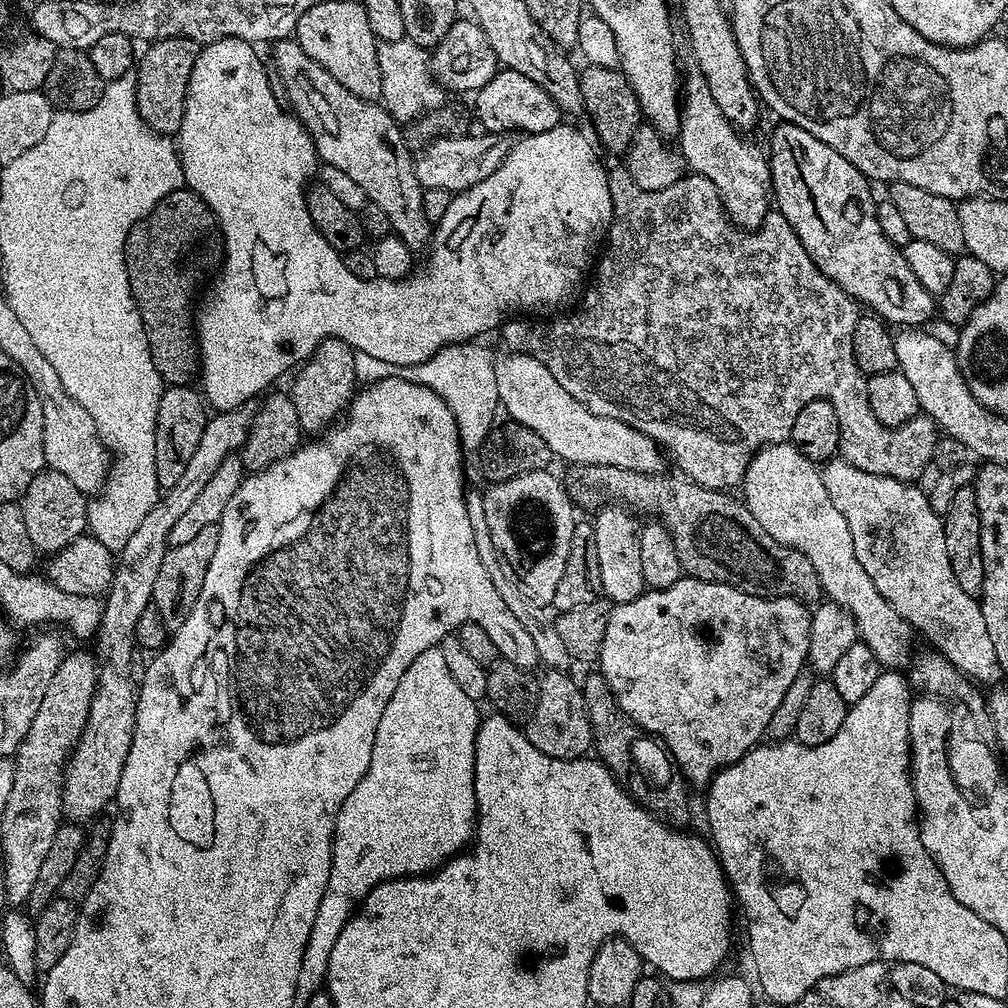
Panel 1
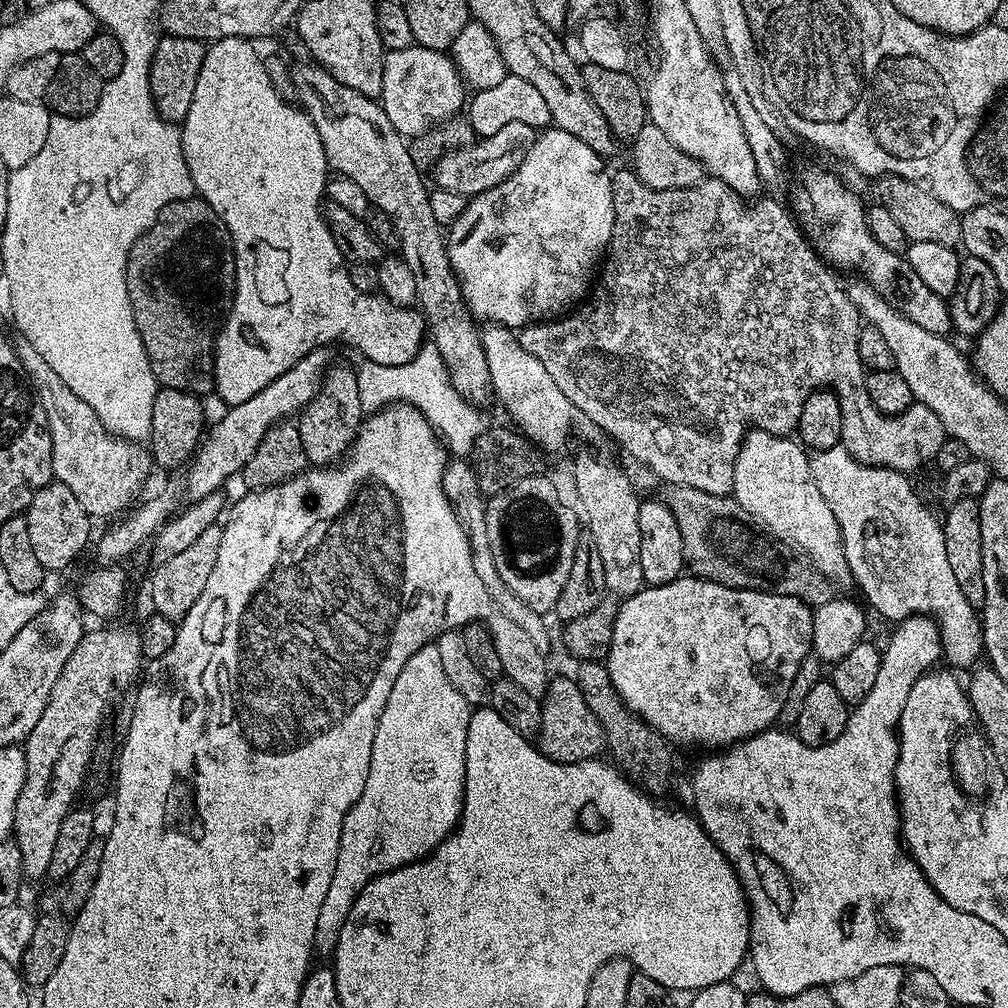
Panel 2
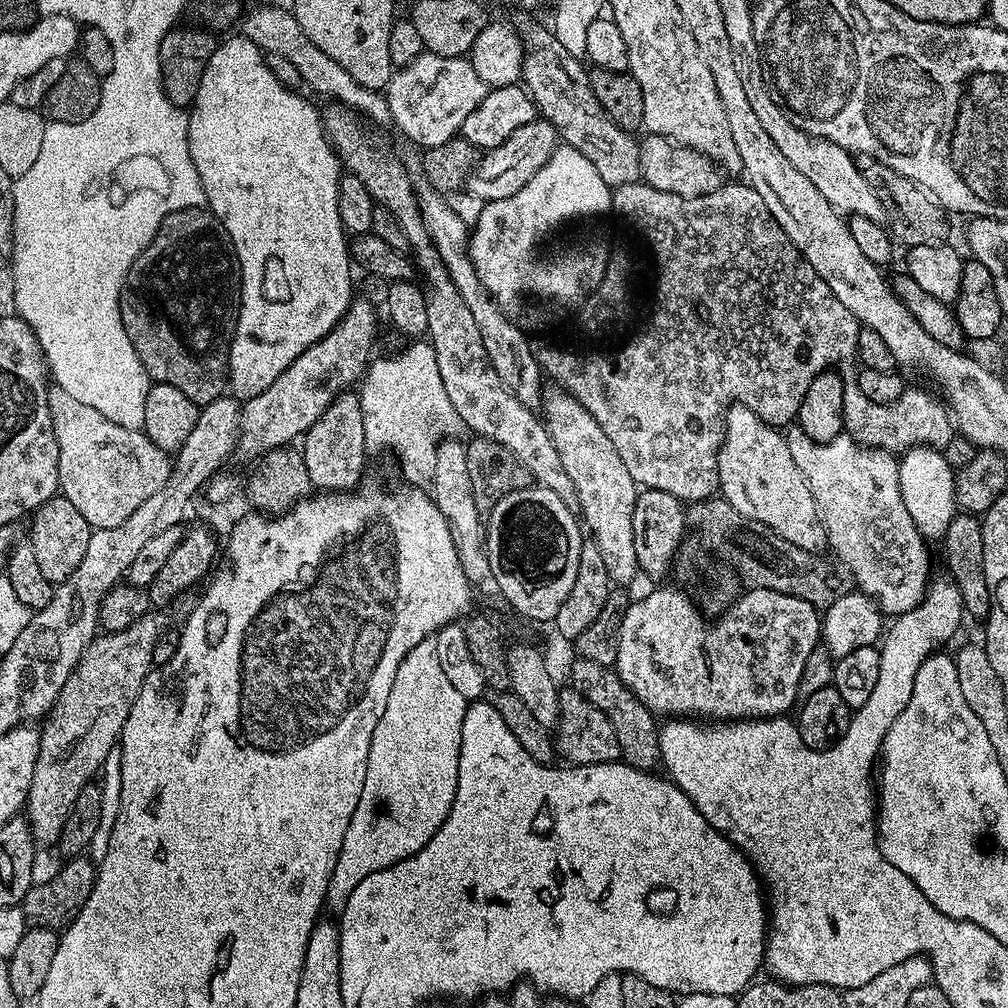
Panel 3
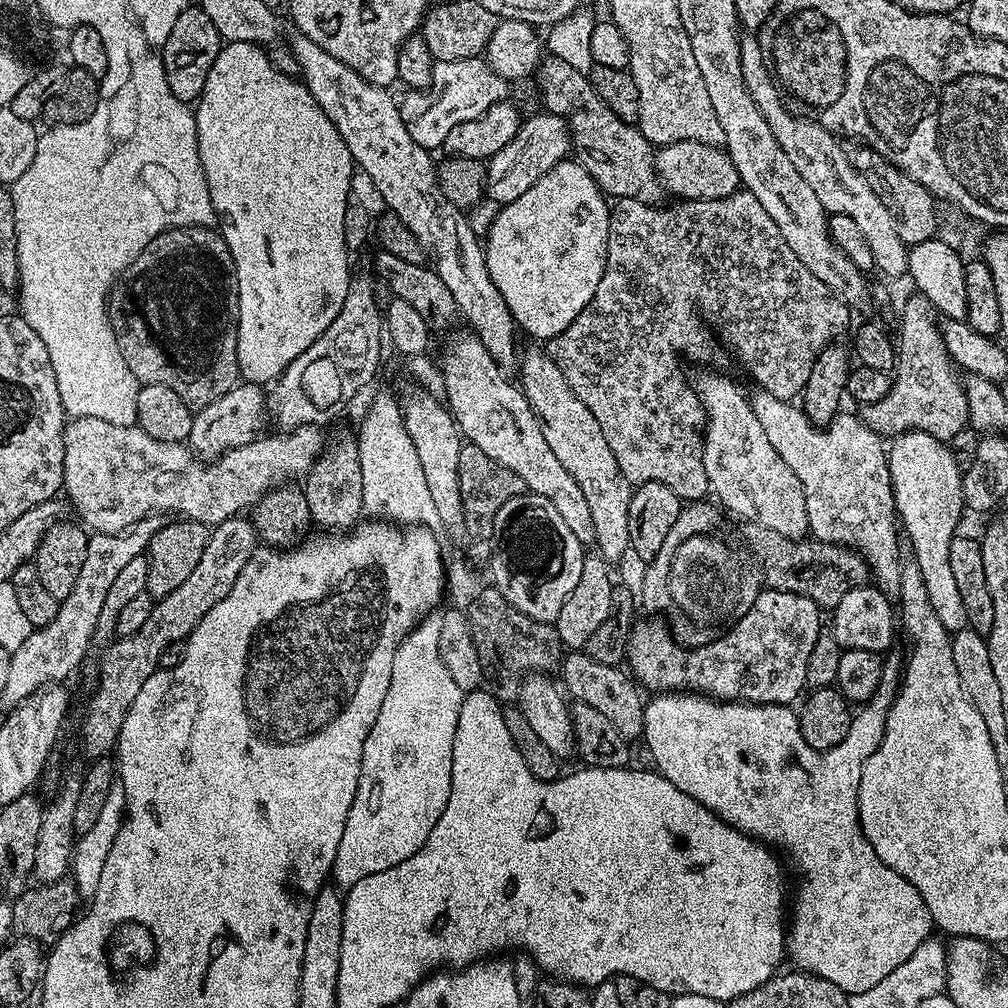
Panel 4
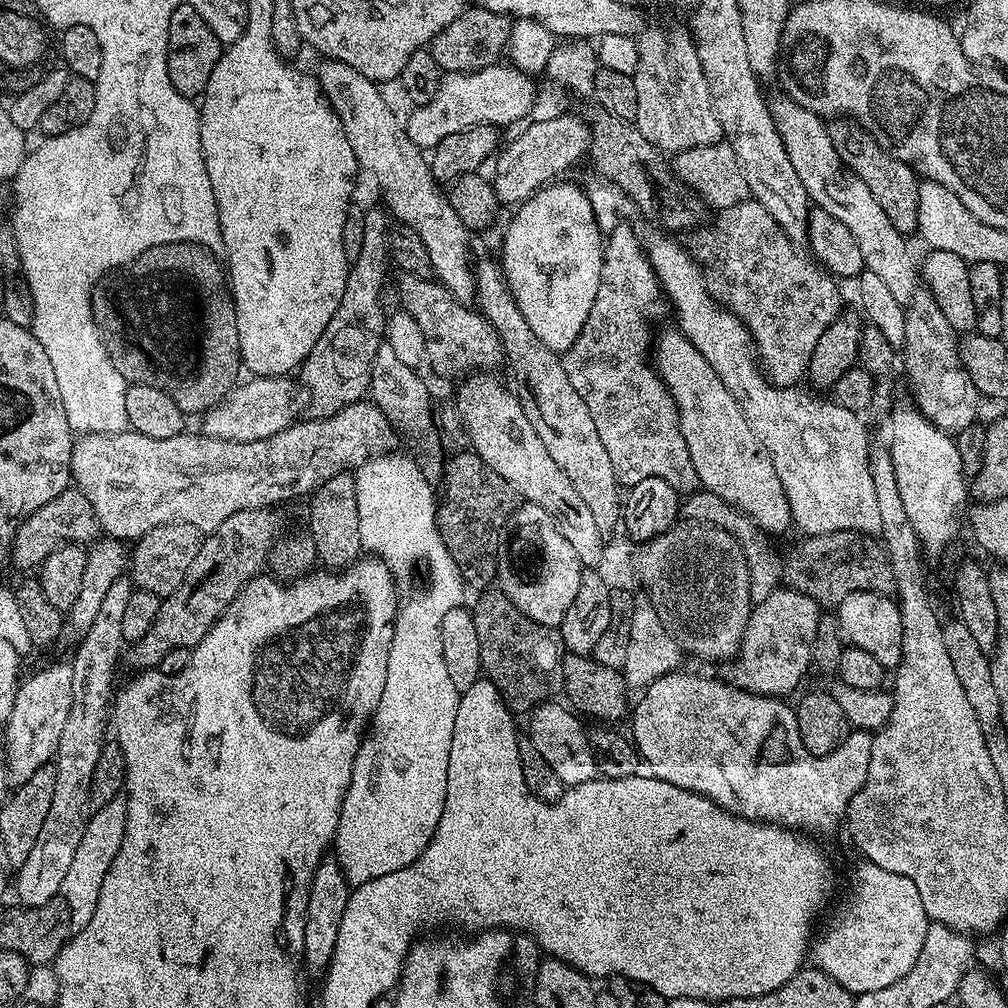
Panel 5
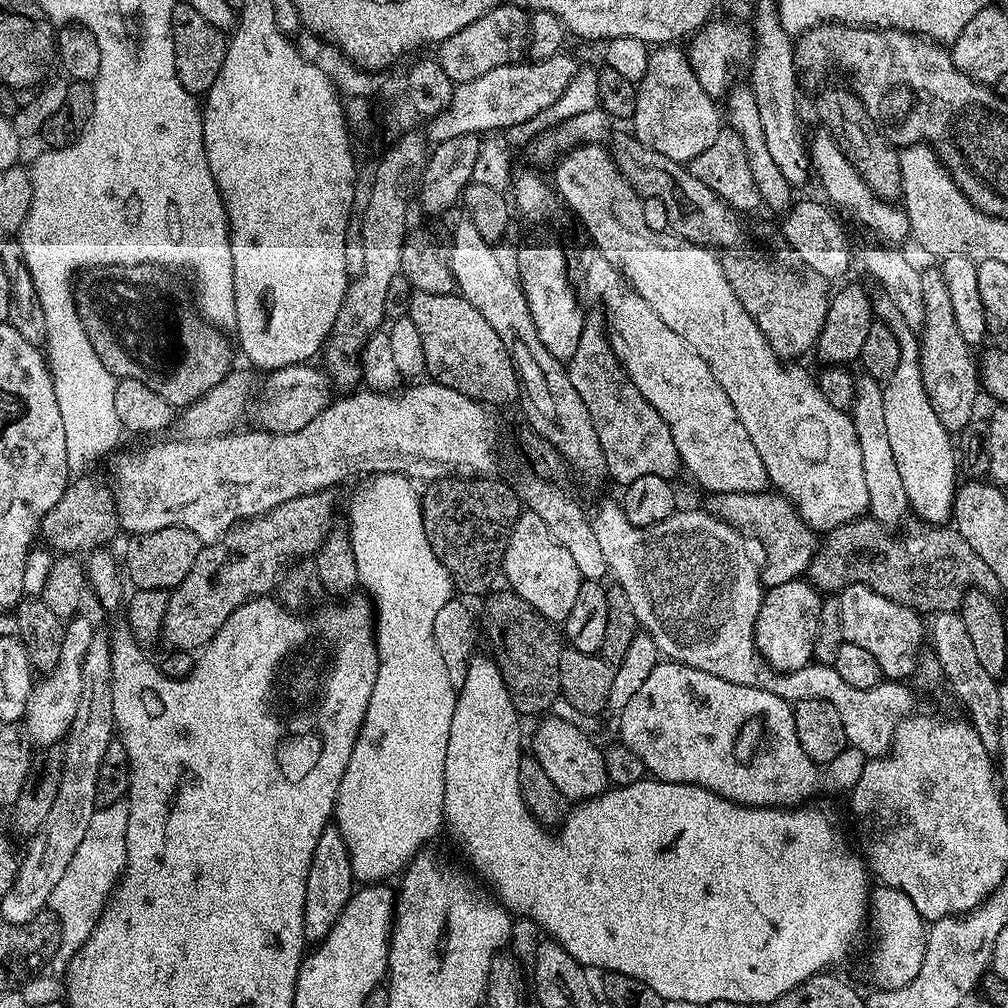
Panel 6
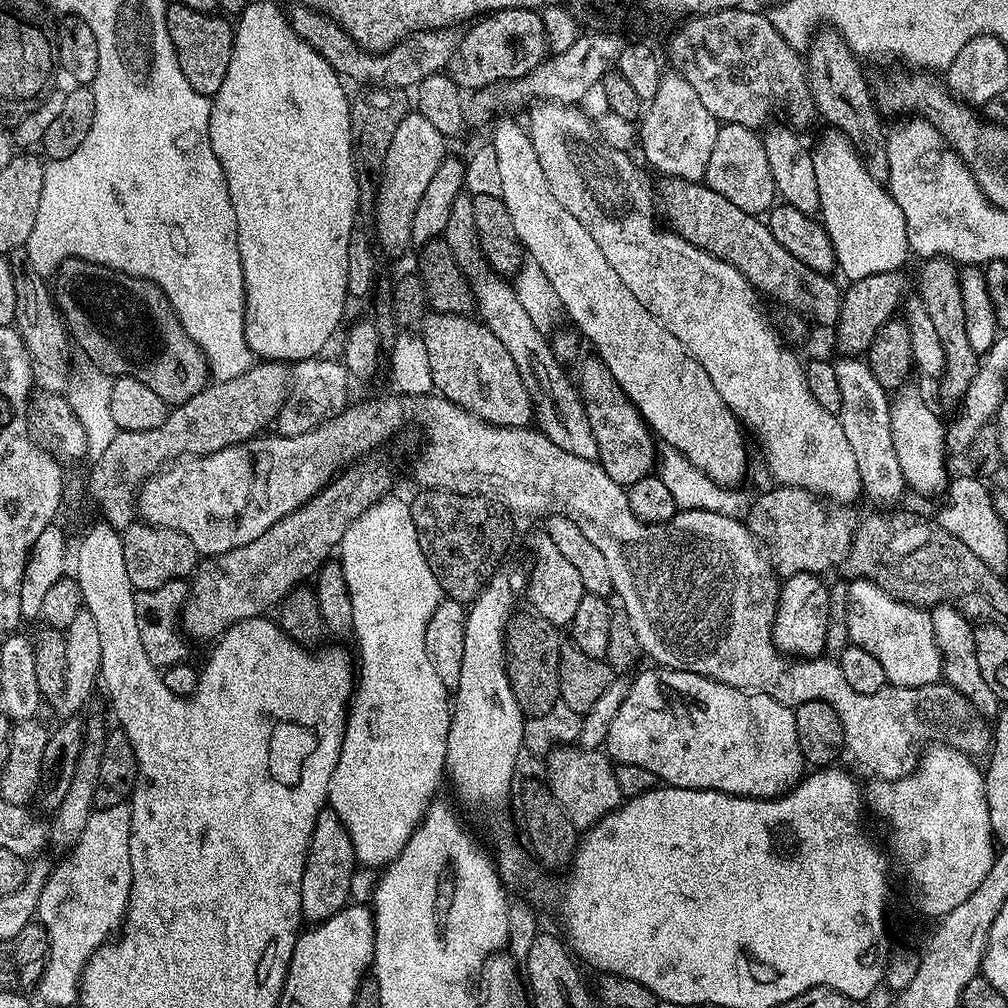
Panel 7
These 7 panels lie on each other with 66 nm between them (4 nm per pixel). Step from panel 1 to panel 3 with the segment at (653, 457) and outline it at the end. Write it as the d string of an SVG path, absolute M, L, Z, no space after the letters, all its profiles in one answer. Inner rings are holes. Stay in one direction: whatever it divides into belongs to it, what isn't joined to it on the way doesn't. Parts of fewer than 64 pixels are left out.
M429 184L422 186L416 192L421 216L454 286L458 286L458 294L462 296L462 302L466 302L467 309L474 317L474 322L478 326L478 335L482 338L482 346L486 346L486 358L490 358L498 378L521 402L529 406L539 405L542 399L540 363L536 361L533 345L528 345L528 340L524 337L527 336L525 329L521 328L515 320L508 319L508 315L492 301L492 295L488 293L486 286L482 286L468 254L470 226L456 216L450 209L447 199L433 186Z

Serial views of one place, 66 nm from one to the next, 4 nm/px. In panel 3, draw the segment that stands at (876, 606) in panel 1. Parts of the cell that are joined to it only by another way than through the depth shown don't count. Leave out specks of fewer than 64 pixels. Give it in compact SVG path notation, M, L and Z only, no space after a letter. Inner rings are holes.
M733 403L726 412L724 440L716 456L716 479L719 495L738 514L755 521L775 536L781 536L799 548L819 553L825 547L824 527L818 518L810 486L790 458L788 441L773 425L767 424L754 410Z

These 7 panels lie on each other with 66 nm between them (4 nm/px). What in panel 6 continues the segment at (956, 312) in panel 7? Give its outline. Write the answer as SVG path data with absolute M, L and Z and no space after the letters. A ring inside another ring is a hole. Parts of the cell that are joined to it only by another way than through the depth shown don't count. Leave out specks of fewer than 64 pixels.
M939 267L924 268L921 271L922 302L925 304L925 322L919 333L920 369L930 406L950 434L959 434L965 426L973 423L972 411L976 408L976 395L982 389L978 379L978 364L972 360L973 349L958 331L954 310L950 307L950 293L946 290L946 278L942 278Z

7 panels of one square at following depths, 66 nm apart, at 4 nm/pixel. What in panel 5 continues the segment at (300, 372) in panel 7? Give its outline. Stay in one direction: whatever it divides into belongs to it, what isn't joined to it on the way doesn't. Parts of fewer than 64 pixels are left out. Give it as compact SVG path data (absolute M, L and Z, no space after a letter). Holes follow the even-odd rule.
M252 376L245 384L237 383L219 404L203 413L203 435L215 440L254 442L286 430L297 419L290 381L282 376Z

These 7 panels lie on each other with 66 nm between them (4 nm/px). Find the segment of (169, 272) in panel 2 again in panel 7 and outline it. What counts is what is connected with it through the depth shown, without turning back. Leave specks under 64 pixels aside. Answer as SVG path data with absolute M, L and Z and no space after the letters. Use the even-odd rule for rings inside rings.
M73 258L64 260L57 266L50 288L75 347L77 344L88 355L89 362L100 371L97 373L108 378L138 378L142 386L150 386L150 390L154 390L154 394L158 394L158 398L162 398L169 406L194 398L194 394L198 394L206 386L206 361L203 352L180 325L180 319L176 317L176 312L165 298L163 290L151 280L127 276L125 272L116 272L113 268Z

